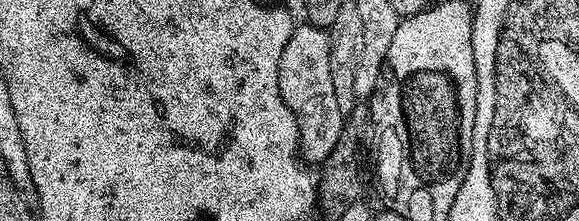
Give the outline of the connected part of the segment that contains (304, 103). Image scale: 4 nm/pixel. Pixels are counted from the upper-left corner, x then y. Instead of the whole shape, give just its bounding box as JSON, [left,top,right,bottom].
[278,25,346,164]

